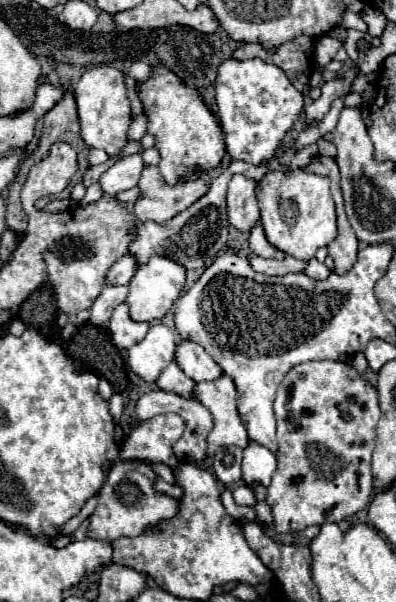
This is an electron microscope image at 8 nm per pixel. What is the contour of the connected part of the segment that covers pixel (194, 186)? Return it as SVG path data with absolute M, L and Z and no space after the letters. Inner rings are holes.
M145 166L139 180L139 188L141 198L135 202L133 214L141 222L153 220L159 224L167 224L175 214L189 208L209 190L209 186L201 178L183 180L169 188L163 182L157 166Z

